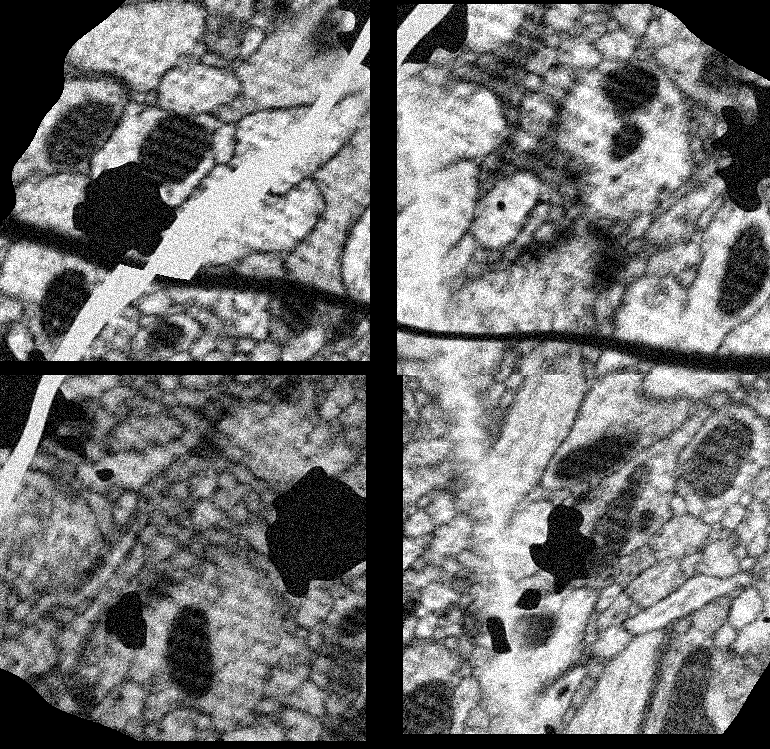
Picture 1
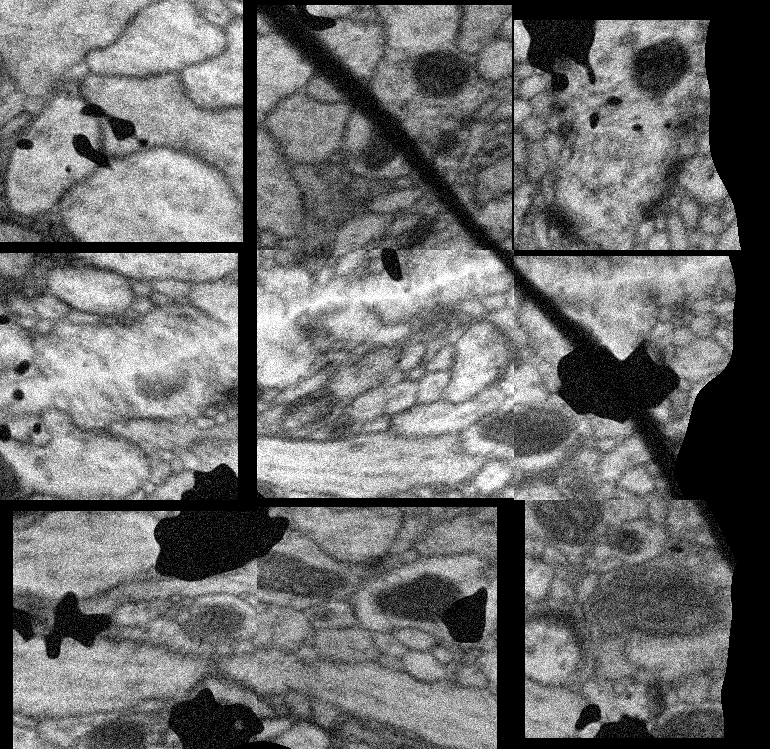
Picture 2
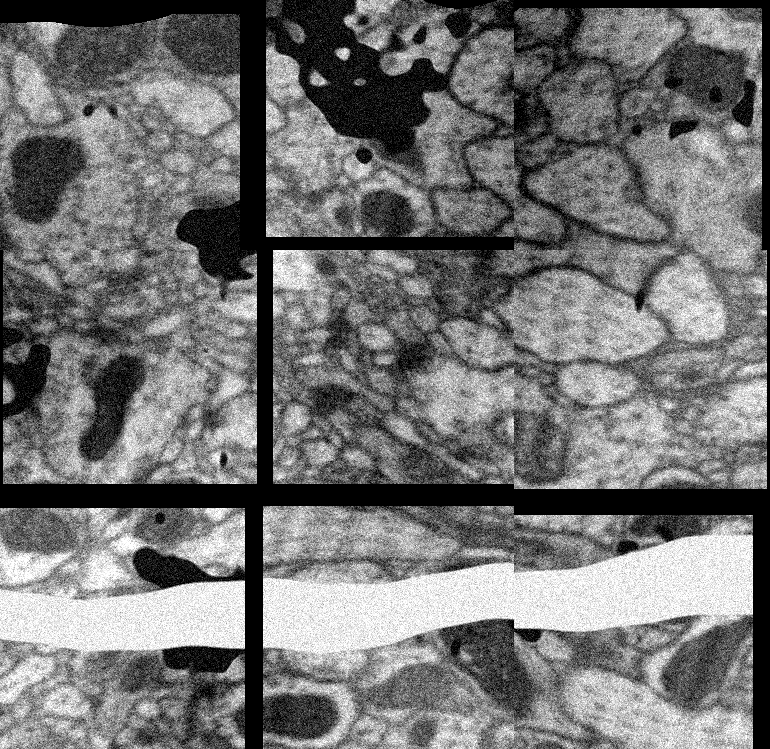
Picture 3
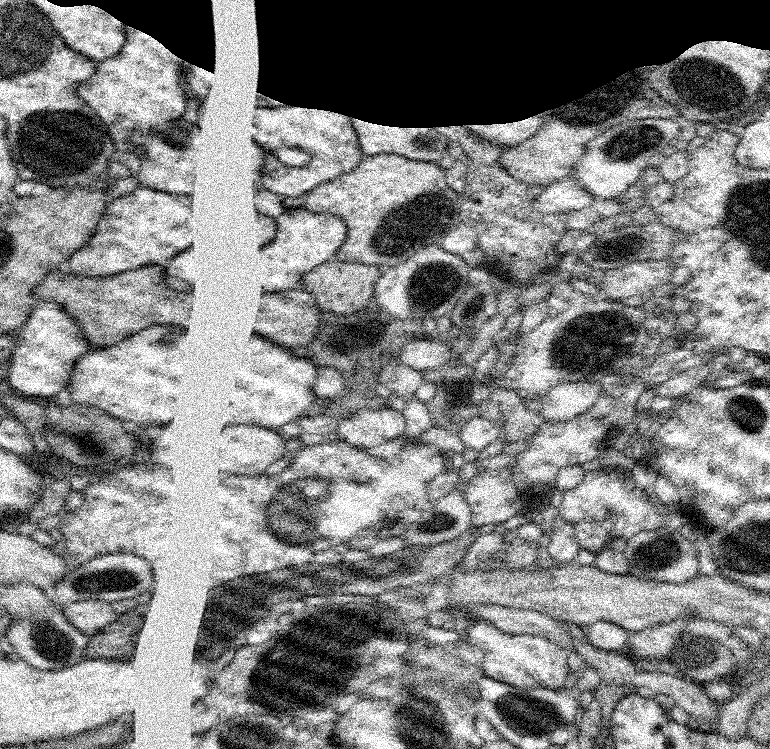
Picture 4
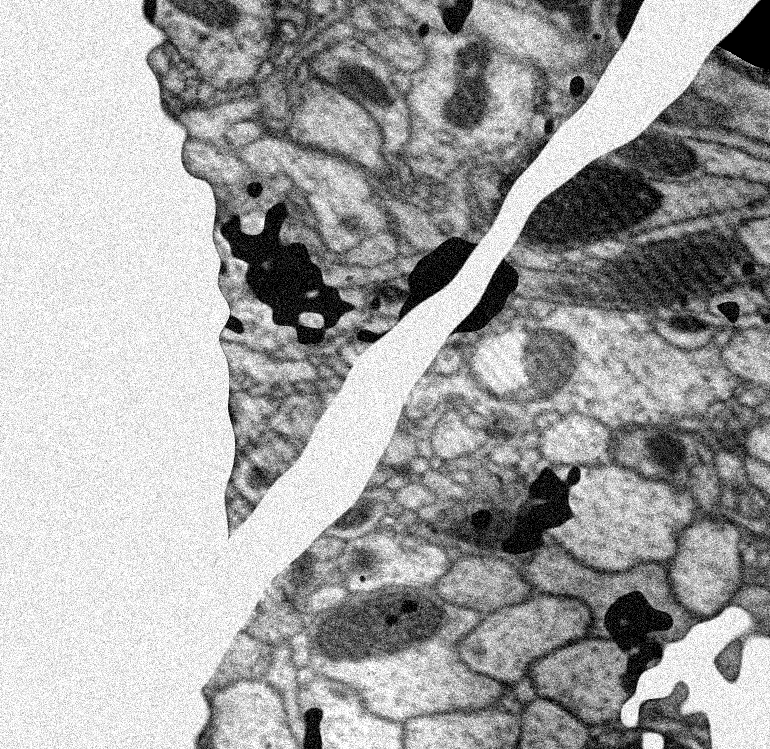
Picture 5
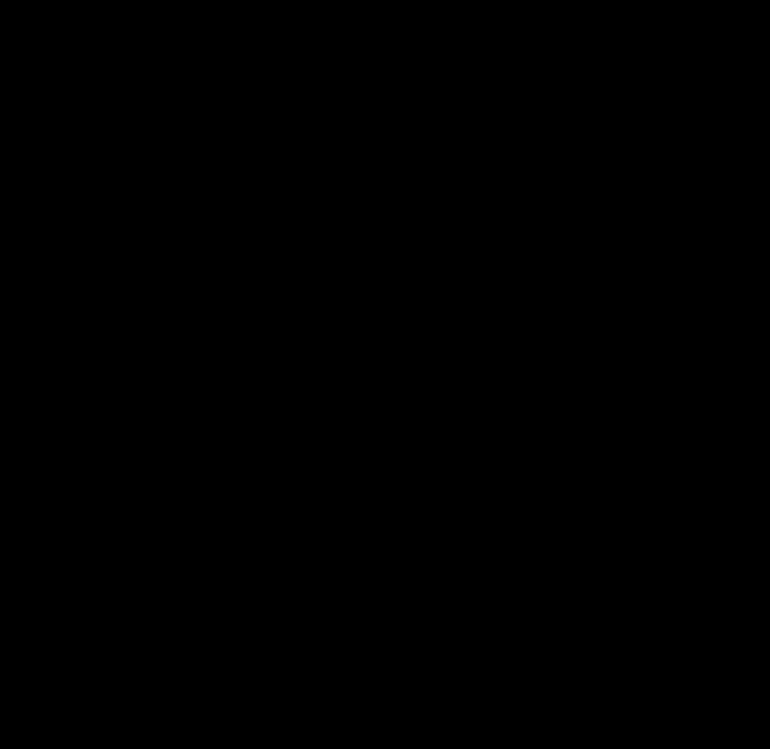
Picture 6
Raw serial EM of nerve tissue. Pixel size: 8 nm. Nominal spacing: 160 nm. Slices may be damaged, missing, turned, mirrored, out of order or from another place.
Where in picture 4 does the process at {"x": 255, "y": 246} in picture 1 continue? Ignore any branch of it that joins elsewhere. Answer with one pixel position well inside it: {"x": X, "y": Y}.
{"x": 306, "y": 239}

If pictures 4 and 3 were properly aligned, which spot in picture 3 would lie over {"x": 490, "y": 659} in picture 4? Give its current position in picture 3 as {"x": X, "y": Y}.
{"x": 361, "y": 661}

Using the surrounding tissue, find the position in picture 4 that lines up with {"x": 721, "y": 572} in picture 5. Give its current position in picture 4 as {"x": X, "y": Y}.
{"x": 19, "y": 355}

